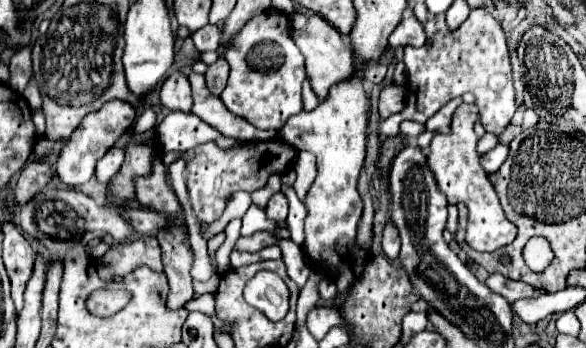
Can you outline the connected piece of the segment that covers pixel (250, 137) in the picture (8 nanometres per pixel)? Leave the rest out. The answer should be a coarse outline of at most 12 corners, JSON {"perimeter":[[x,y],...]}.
{"perimeter":[[190,73],[192,113],[220,133],[268,141],[276,131],[256,129],[232,115],[208,91],[204,75]]}

